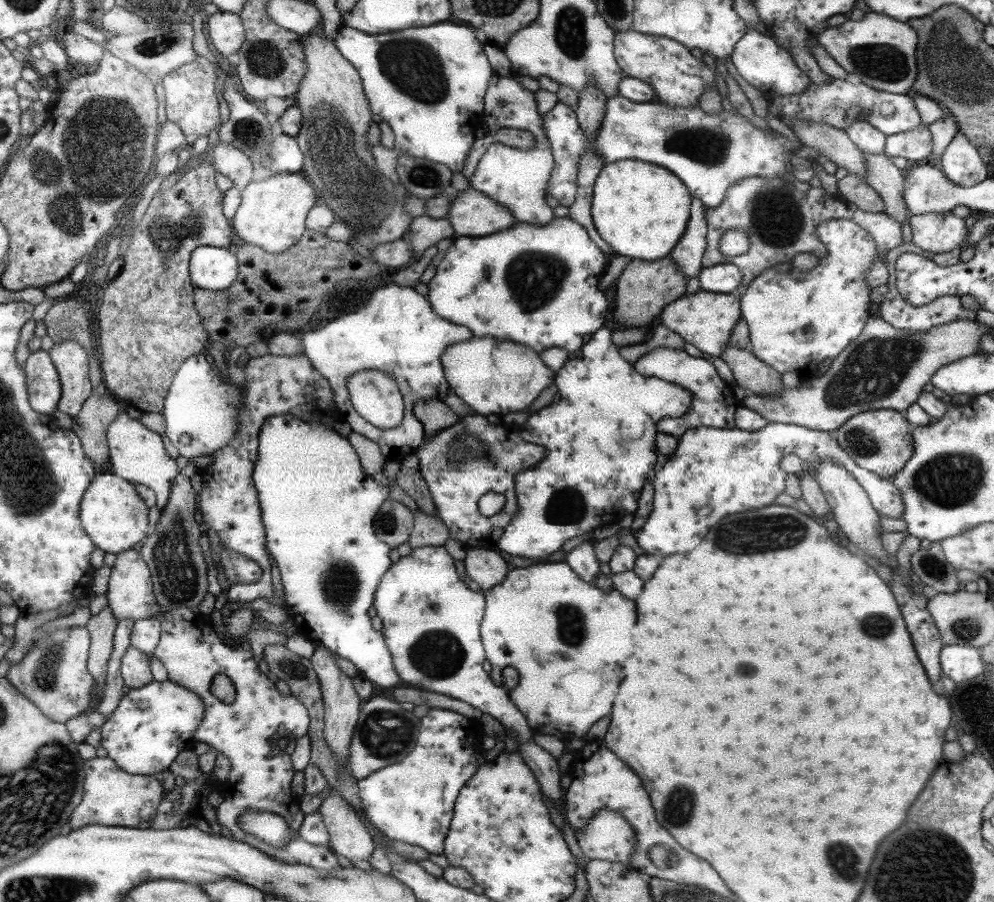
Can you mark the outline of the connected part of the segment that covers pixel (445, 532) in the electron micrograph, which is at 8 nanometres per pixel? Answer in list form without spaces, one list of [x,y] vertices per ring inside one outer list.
[[[417,511],[414,521],[413,536],[410,537],[411,548],[423,546],[442,546],[450,538],[448,527],[437,516]]]

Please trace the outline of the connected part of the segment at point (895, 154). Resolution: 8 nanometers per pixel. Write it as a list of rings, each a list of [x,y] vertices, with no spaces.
[[[926,124],[918,129],[891,135],[886,141],[885,155],[890,158],[906,158],[910,165],[927,161],[932,154],[932,136]]]

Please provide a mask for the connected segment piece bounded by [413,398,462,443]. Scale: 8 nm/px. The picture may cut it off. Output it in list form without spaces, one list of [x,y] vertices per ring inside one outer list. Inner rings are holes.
[[[418,400],[414,404],[414,414],[422,424],[424,443],[436,437],[438,432],[458,423],[462,417],[452,412],[440,400]]]

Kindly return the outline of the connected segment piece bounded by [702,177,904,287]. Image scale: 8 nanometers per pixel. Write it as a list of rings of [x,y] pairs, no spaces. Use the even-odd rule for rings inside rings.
[[[748,177],[736,181],[725,194],[724,201],[716,208],[706,208],[706,250],[702,269],[720,263],[734,263],[742,270],[741,284],[749,286],[754,278],[764,270],[779,262],[789,262],[802,252],[812,253],[819,259],[828,254],[826,245],[818,238],[817,227],[826,220],[850,219],[858,226],[870,232],[870,236],[878,244],[878,257],[874,257],[872,265],[866,271],[866,282],[870,287],[888,284],[890,272],[884,261],[885,253],[897,248],[902,240],[901,224],[886,213],[871,213],[862,211],[853,202],[840,196],[832,196],[824,187],[810,187],[807,191],[797,189],[792,182],[784,178]],[[734,229],[748,233],[750,250],[740,256],[722,254],[721,240],[726,231]]]

